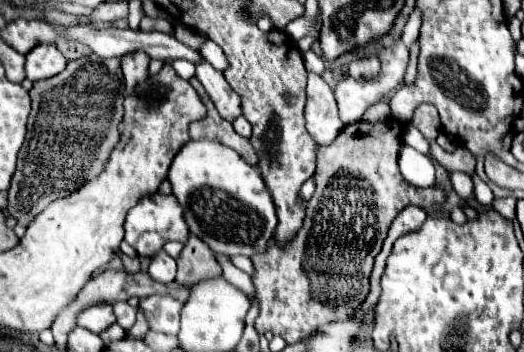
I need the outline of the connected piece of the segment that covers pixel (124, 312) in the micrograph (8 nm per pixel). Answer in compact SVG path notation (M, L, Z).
M115 303L113 305L113 313L115 313L115 317L117 317L117 323L125 329L125 331L129 331L131 327L133 327L133 323L135 323L135 315L137 315L137 309L135 307L131 307L129 303Z

